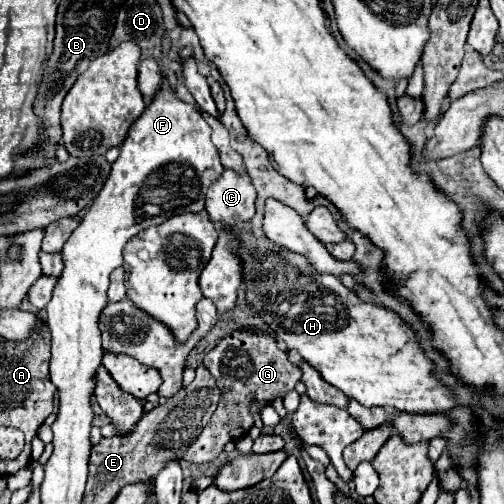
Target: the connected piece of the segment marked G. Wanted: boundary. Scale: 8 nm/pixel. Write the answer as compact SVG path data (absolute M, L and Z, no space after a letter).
M236 330L222 338L204 356L204 366L216 378L218 388L222 390L222 400L200 436L184 452L182 458L190 464L212 462L214 458L218 458L226 442L246 436L254 426L254 416L250 414L252 402L256 402L258 410L262 410L266 404L272 404L276 398L284 398L290 390L294 390L294 384L302 378L302 370L290 364L288 354L278 348L276 340L248 330Z

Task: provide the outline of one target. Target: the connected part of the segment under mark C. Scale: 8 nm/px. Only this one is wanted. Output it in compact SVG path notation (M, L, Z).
M224 170L220 178L208 188L206 194L206 212L212 222L224 226L236 226L250 222L256 208L256 190L248 180L246 172Z

